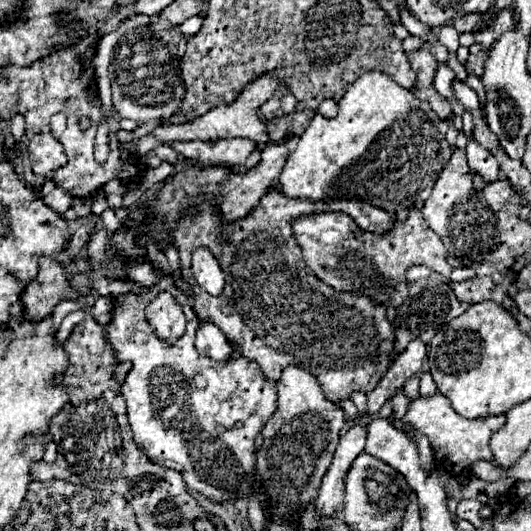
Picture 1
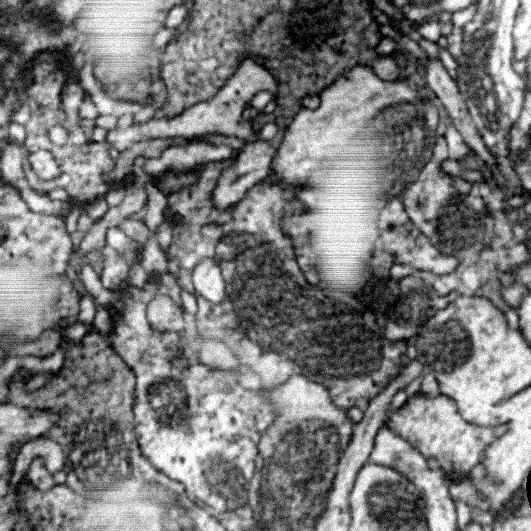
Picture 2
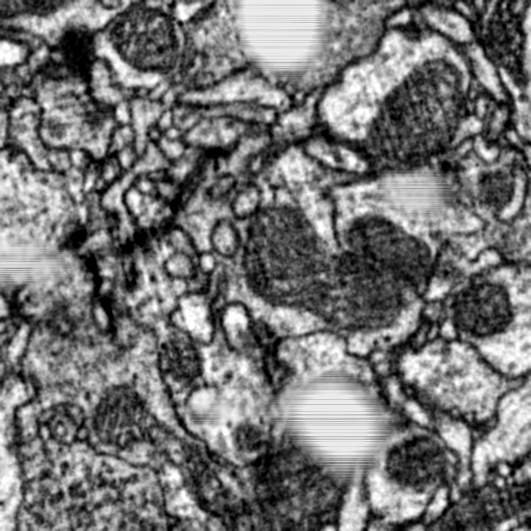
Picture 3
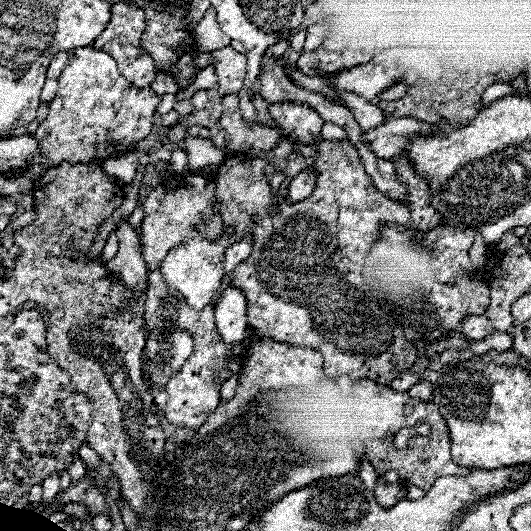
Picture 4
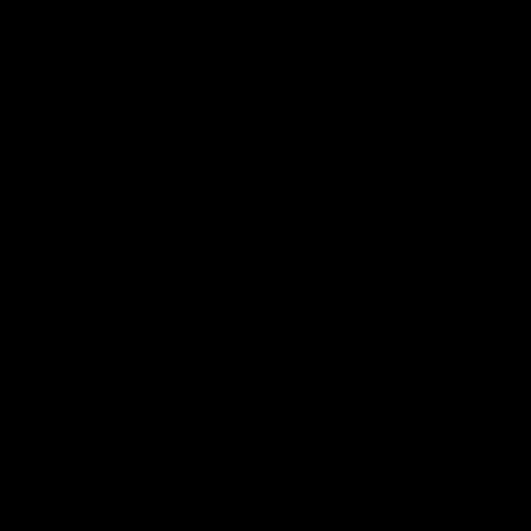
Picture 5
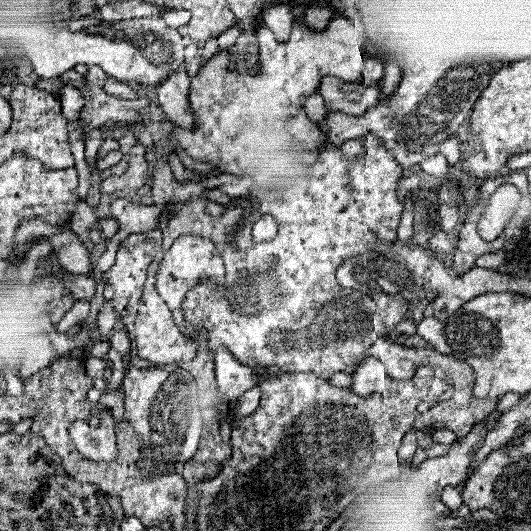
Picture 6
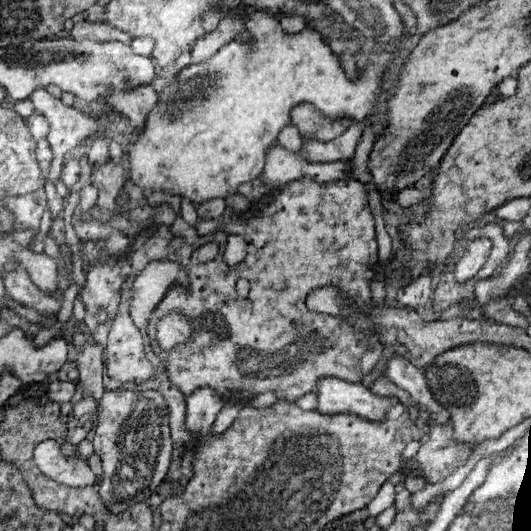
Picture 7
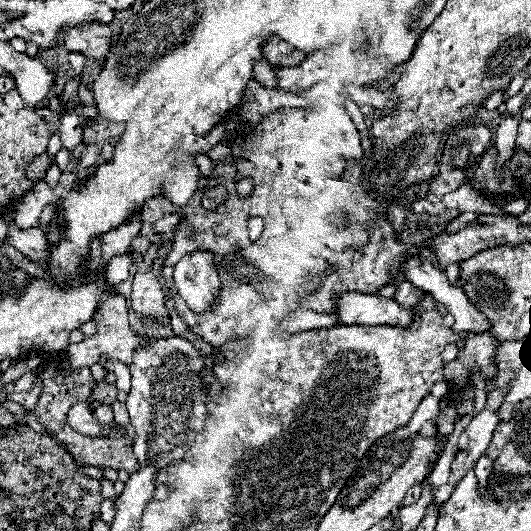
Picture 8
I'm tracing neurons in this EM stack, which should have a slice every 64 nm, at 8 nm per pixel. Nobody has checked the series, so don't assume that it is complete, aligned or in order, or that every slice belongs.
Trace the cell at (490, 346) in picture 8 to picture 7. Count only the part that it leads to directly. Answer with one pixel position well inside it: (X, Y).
(441, 456)

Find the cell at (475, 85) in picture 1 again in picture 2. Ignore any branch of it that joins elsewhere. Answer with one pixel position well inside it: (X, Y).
(450, 63)

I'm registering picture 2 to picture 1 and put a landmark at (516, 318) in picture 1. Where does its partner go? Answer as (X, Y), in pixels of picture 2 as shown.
(501, 312)

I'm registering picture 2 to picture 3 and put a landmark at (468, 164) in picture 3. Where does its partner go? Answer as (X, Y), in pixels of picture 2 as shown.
(436, 201)

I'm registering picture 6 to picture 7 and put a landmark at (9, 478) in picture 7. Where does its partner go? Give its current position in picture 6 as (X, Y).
(38, 455)

